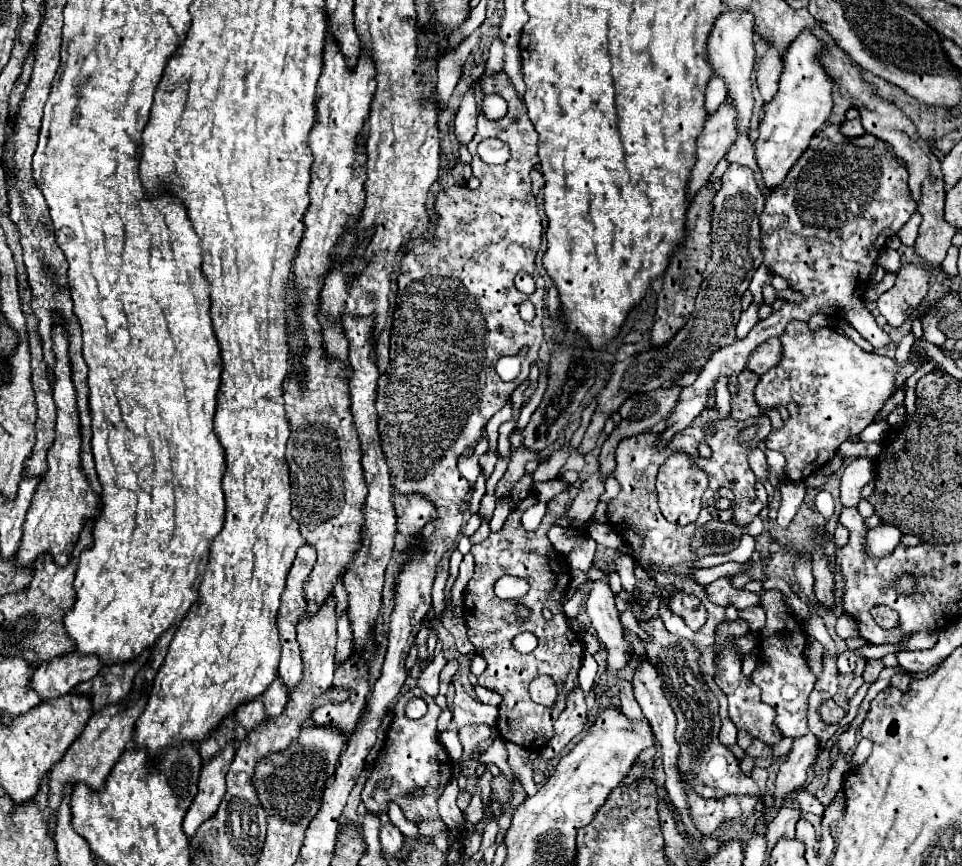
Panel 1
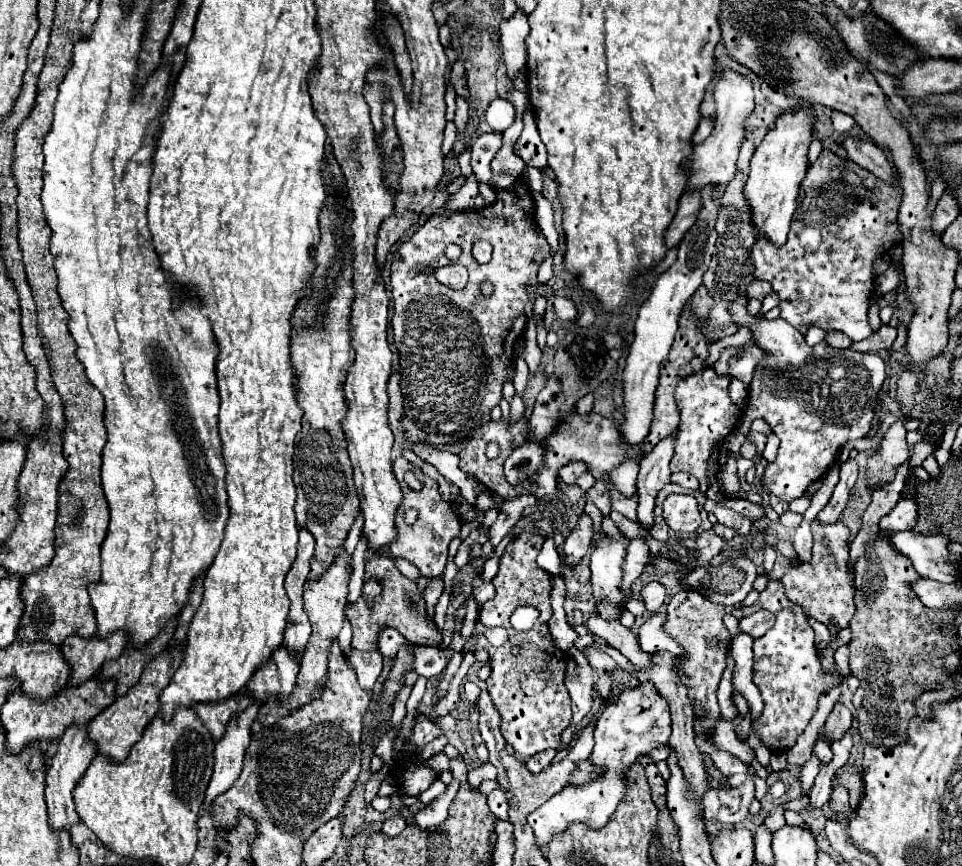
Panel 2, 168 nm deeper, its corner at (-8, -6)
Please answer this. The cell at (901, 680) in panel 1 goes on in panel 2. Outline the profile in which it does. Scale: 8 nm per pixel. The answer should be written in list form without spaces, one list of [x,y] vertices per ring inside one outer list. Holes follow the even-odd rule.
[[[926,692],[922,694],[918,700],[916,700],[916,710],[918,710],[918,716],[920,718],[926,718],[926,720],[932,720],[932,704],[934,704],[934,692]]]

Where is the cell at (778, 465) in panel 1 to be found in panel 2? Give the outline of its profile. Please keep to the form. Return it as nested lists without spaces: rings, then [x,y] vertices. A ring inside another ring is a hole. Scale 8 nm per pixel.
[[[768,434],[766,436],[766,448],[764,448],[764,458],[768,462],[772,462],[776,458],[776,452],[778,452],[778,436],[776,434]]]

